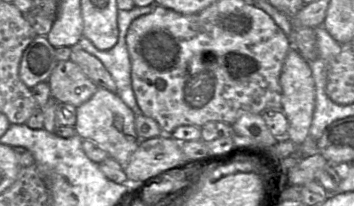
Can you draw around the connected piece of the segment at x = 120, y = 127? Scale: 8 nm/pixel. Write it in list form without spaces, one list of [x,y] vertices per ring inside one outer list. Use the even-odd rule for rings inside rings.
[[[99,87],[95,94],[77,107],[74,128],[82,139],[97,143],[115,159],[124,170],[131,155],[138,148],[140,138],[135,129],[135,114],[114,92]]]

